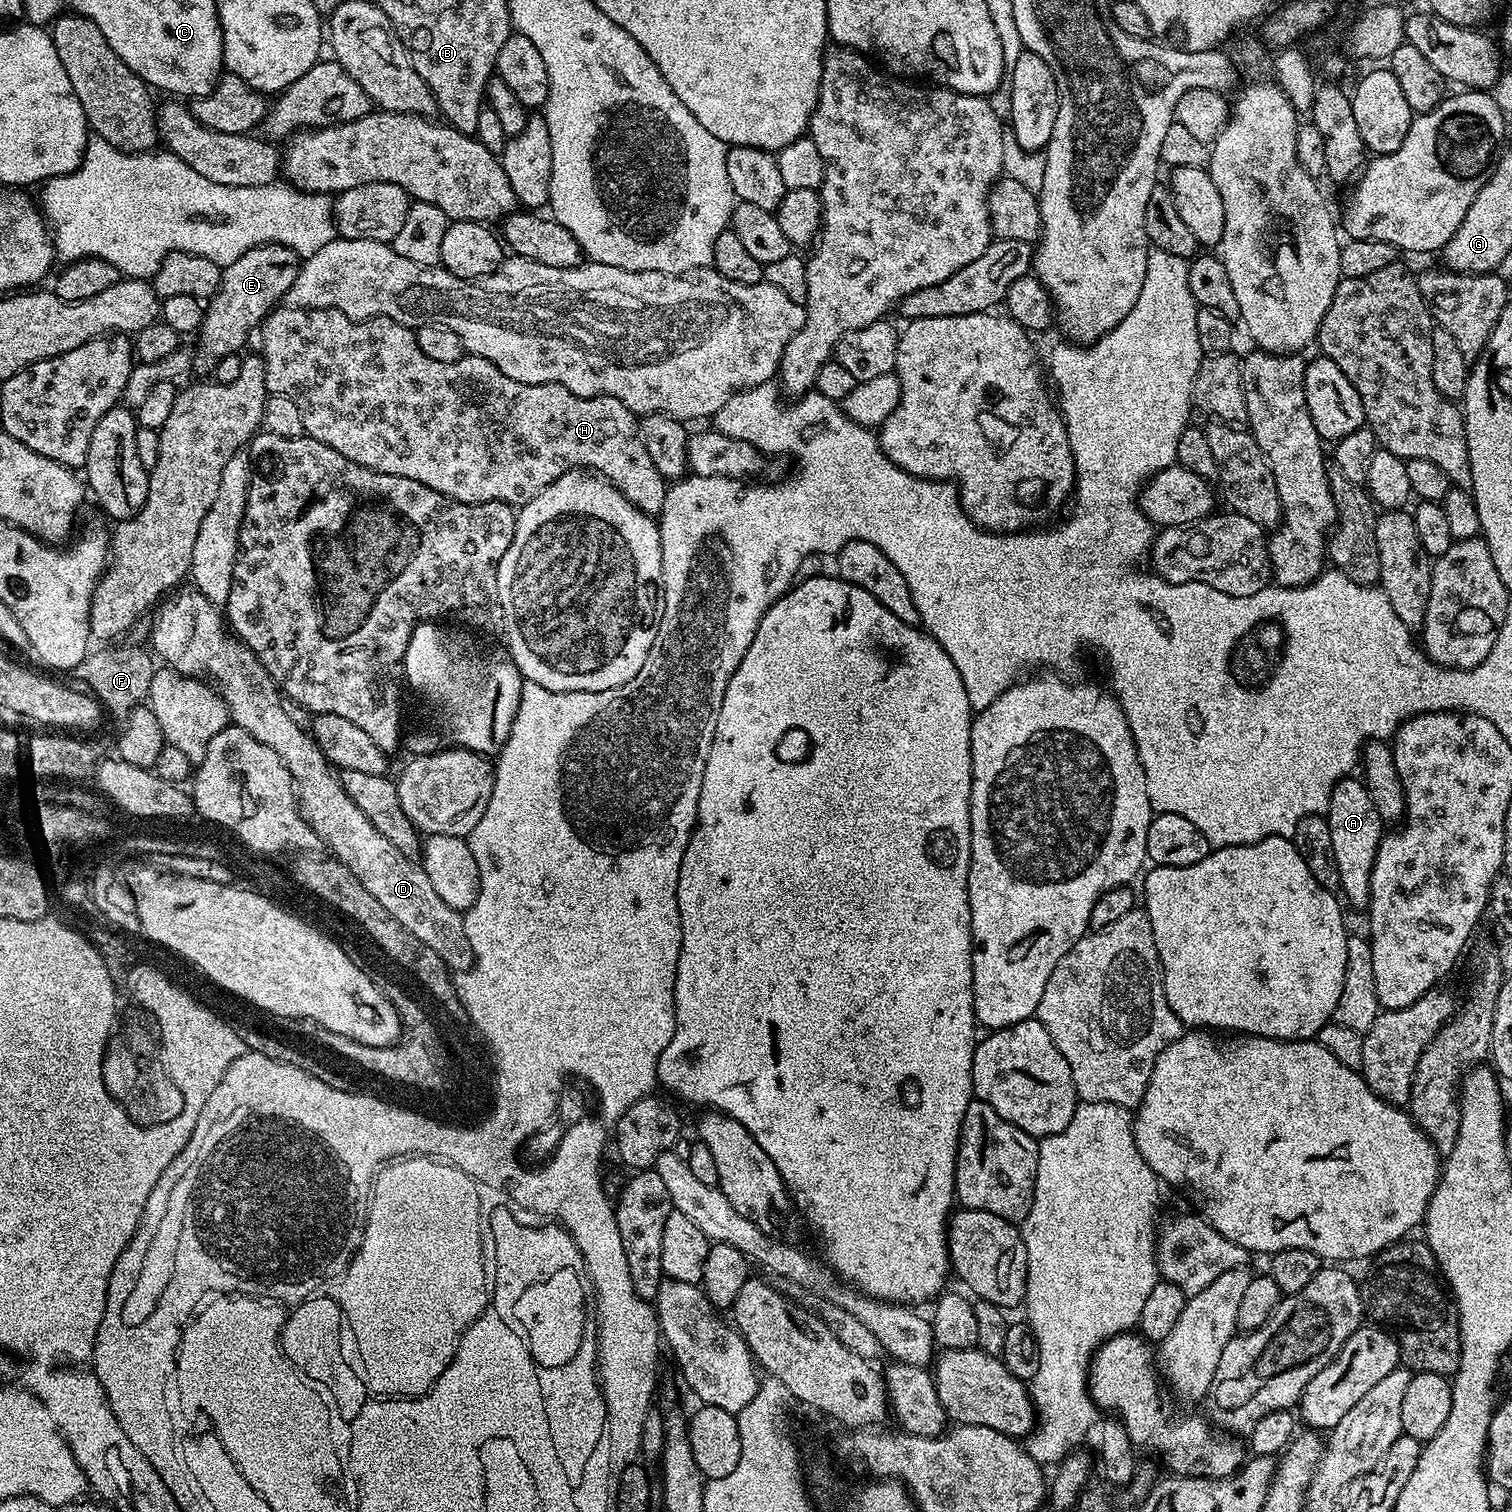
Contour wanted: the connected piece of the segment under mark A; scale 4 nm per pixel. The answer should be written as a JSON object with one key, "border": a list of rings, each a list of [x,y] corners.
{"border":[[[1345,778],[1336,783],[1330,794],[1326,819],[1330,826],[1330,838],[1334,841],[1334,858],[1338,858],[1343,899],[1348,899],[1360,910],[1367,909],[1374,860],[1378,854],[1380,839],[1386,834],[1386,825],[1381,820],[1363,779]]]}

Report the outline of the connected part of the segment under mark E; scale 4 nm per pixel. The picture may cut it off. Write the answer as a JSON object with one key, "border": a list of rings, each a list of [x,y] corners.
{"border":[[[263,244],[247,251],[238,261],[221,271],[220,288],[205,305],[203,324],[198,333],[201,348],[194,352],[197,369],[211,373],[223,356],[235,356],[248,336],[263,323],[265,317],[284,299],[299,272],[300,258],[281,244]]]}

